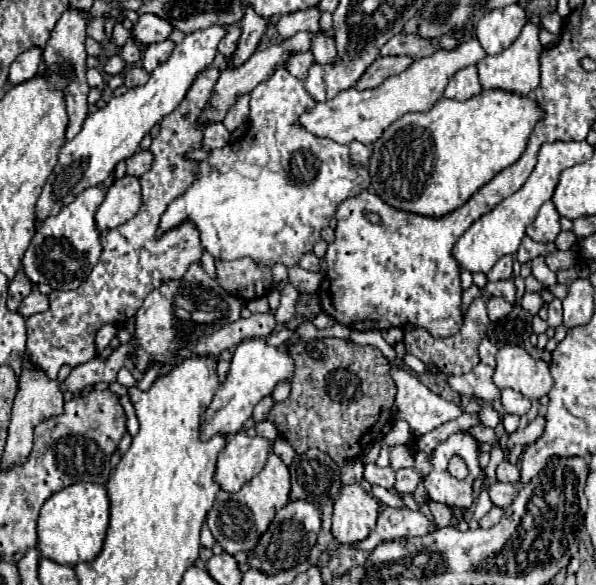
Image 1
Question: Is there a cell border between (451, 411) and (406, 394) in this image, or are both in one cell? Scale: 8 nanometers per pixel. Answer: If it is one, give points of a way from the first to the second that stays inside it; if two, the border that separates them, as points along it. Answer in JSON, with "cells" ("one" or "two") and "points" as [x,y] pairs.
{"cells":"one","points":[[416,391]]}

